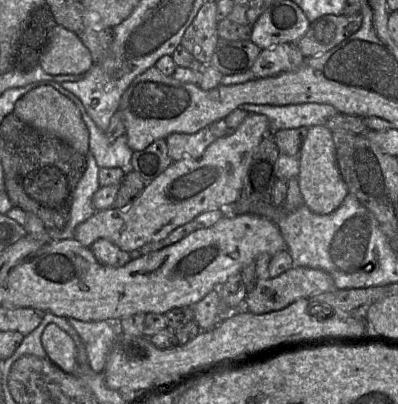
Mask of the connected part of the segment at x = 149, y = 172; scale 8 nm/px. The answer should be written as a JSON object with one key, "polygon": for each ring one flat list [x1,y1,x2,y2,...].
{"polygon":[[158,139,142,151,134,151,131,169,139,173,147,183,154,180,173,163,166,139]]}

